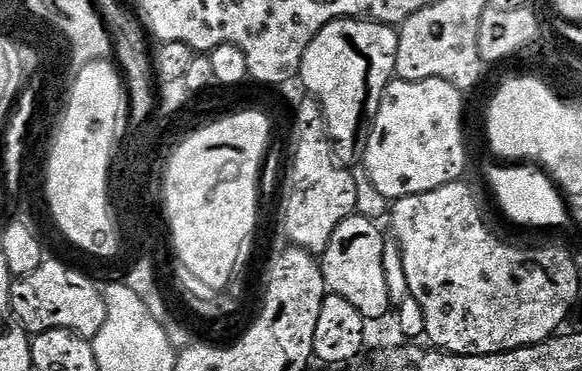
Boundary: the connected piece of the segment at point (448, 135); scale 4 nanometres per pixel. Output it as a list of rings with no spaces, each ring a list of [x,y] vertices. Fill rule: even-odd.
[[[393,79],[380,98],[380,110],[372,122],[366,143],[366,176],[370,184],[387,202],[408,198],[412,194],[428,194],[440,186],[457,184],[466,172],[466,140],[462,137],[462,96],[456,86],[443,80]]]

